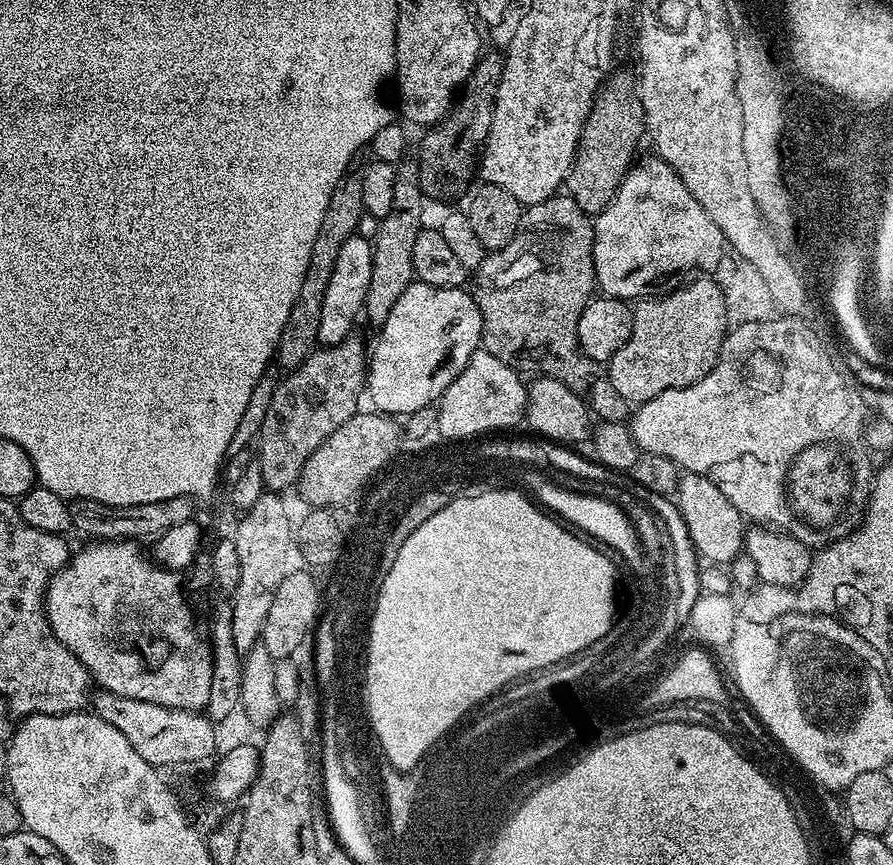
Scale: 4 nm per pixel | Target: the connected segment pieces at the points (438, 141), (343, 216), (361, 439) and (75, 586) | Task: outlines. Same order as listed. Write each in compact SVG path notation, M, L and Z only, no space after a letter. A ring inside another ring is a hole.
M481 59L472 69L472 75L469 76L467 85L450 115L425 131L428 133L424 136L424 145L418 152L418 159L421 190L429 201L452 200L459 192L469 191L468 183L471 182L472 176L474 180L477 175L478 157L491 130L496 87L502 73L504 66L499 59Z
M343 176L334 186L334 194L330 194L330 206L326 206L326 218L322 218L322 227L318 229L318 239L314 241L314 251L310 254L310 266L306 270L306 278L302 278L302 290L298 290L298 302L294 302L294 310L290 310L286 326L282 326L282 338L278 338L274 360L281 369L291 370L302 366L309 354L316 351L318 326L322 322L322 298L326 298L326 282L330 282L334 262L338 262L338 250L342 250L342 242L357 235L359 220L364 214L360 176Z
M375 410L357 411L355 416L350 417L326 442L322 442L320 453L310 454L301 476L304 481L304 492L309 499L325 501L328 496L335 495L339 488L339 482L344 482L345 493L355 493L357 483L363 478L364 473L378 468L390 447L401 436L401 425L393 417L381 414ZM398 424L398 425L396 425Z
M100 538L96 544L88 544L81 552L73 551L67 564L62 570L52 575L48 589L44 592L44 612L52 627L52 633L86 666L86 670L93 681L96 680L101 689L113 692L115 695L125 696L130 699L141 699L142 702L156 703L158 706L168 708L181 708L183 711L203 713L210 702L210 686L212 672L212 649L205 633L196 629L196 620L192 617L192 608L184 601L184 584L181 573L172 572L156 563L151 555L143 552L141 545L135 540L122 540L119 538Z

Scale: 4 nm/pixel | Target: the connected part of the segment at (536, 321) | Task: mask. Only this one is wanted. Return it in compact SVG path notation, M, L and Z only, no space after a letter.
M555 194L548 200L527 205L521 211L520 228L514 238L510 238L506 246L489 251L480 267L475 269L476 285L471 285L470 291L482 314L480 342L483 351L494 354L494 358L521 373L543 374L570 386L601 421L618 424L629 419L629 402L614 390L605 365L587 356L578 342L578 318L582 318L582 310L598 288L592 249L593 221L593 217L583 212L578 202L567 194Z

